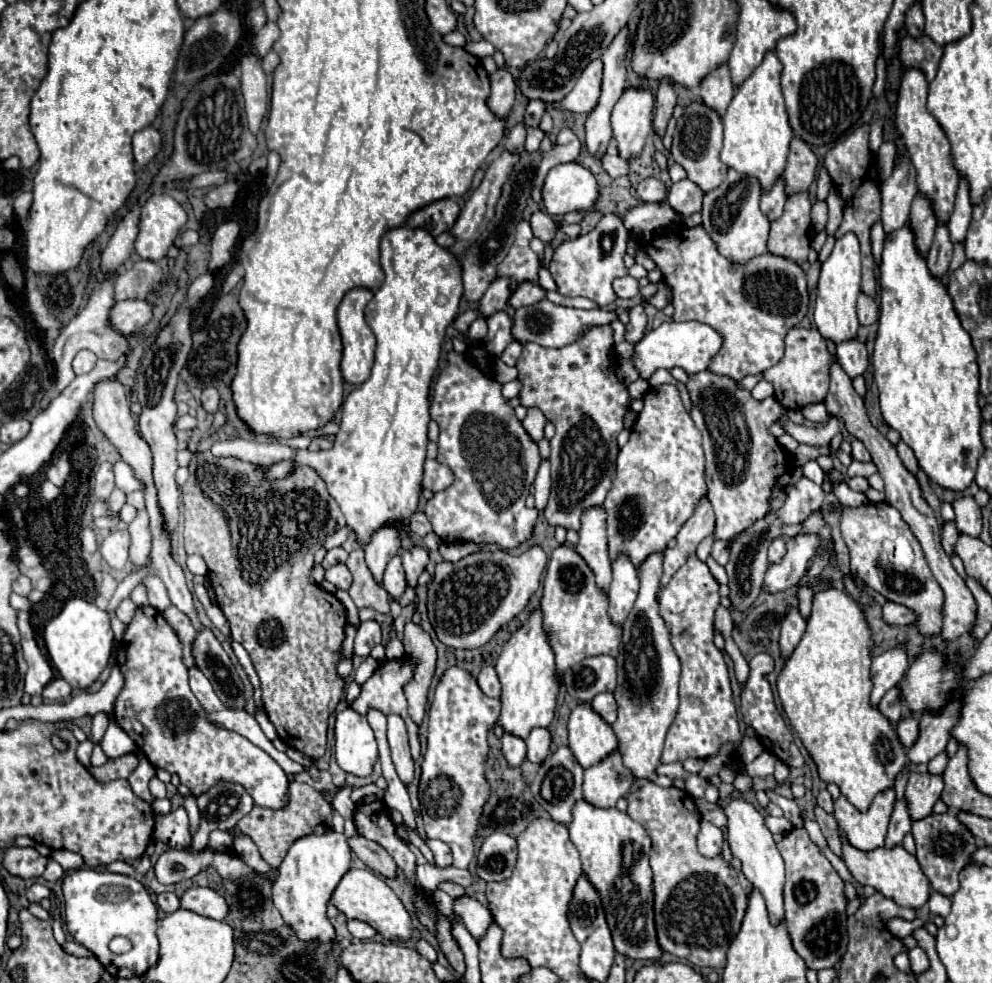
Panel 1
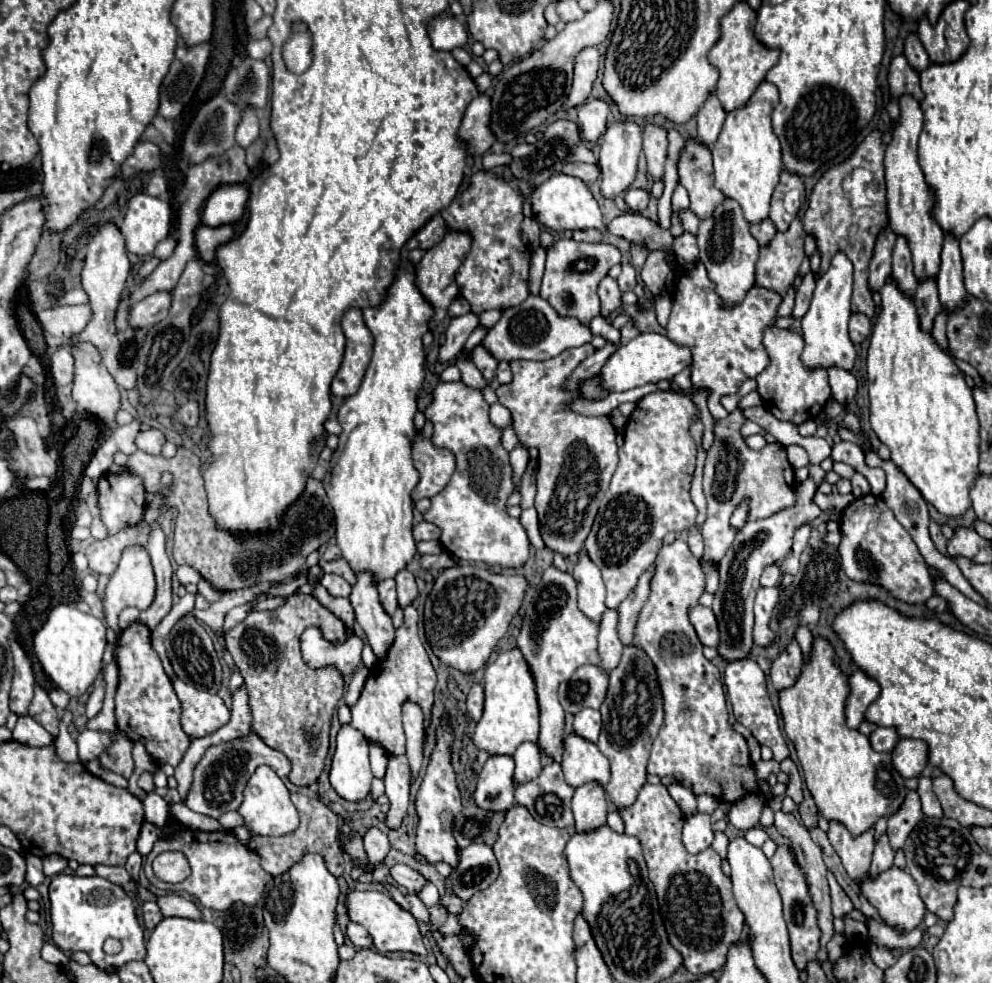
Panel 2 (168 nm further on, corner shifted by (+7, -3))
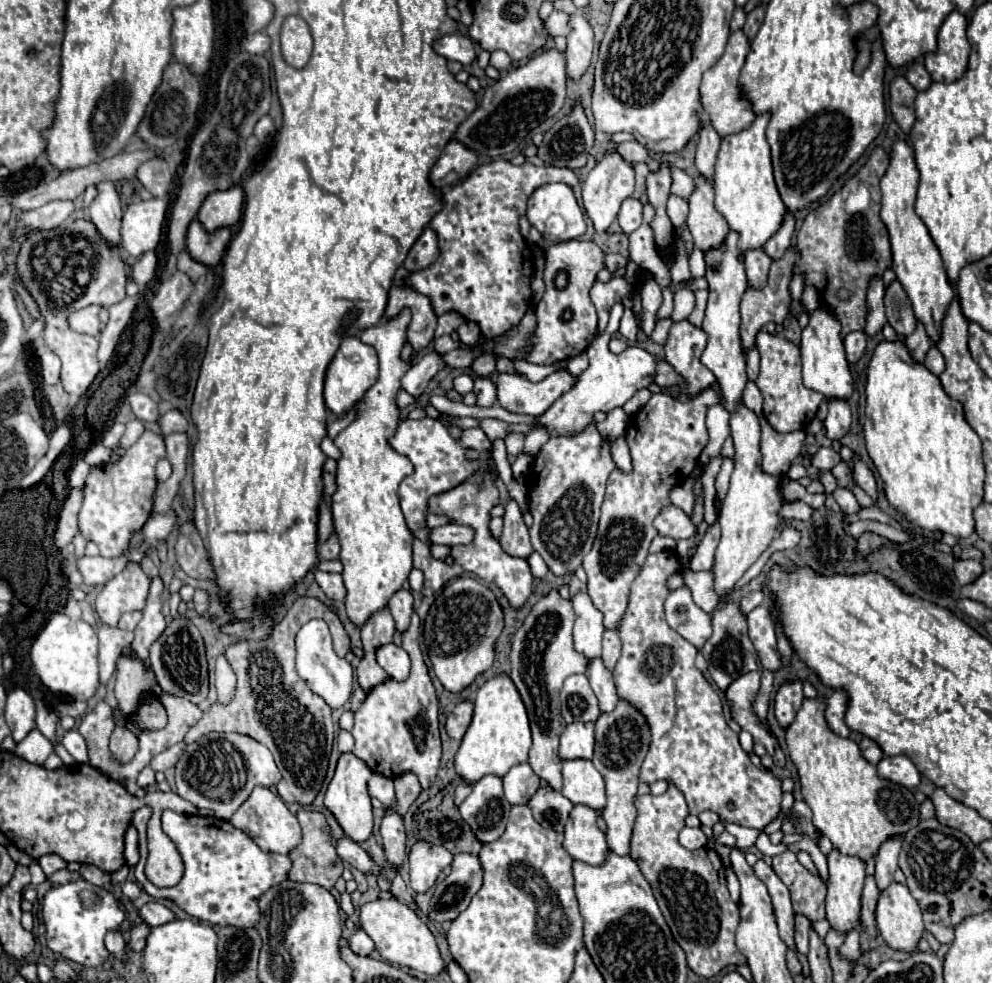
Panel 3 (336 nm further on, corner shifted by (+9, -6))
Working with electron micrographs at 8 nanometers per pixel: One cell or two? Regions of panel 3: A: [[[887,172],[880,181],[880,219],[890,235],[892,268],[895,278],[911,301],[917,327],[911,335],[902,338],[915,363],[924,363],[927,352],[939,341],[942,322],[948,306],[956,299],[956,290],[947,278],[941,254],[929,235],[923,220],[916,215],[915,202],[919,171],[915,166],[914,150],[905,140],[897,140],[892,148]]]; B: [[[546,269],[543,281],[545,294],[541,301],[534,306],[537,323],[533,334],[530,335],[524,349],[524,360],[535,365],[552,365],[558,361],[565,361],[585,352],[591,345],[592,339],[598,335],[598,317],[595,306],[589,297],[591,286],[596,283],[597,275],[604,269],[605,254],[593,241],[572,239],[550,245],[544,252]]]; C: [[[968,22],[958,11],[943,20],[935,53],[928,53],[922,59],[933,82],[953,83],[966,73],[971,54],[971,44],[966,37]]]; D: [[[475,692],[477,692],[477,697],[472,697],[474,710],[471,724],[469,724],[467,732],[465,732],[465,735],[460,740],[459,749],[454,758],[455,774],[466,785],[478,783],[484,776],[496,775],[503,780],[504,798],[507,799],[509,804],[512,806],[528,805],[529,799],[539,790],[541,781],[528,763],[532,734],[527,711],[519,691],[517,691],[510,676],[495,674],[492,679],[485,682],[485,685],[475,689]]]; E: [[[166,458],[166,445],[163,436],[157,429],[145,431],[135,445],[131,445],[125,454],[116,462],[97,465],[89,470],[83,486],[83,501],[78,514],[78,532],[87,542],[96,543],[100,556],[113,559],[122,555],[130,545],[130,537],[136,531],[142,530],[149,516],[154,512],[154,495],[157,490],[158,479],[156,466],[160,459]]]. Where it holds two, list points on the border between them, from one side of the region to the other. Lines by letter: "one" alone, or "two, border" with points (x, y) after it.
A: two, border (918, 322), (925, 333), (934, 344)
B: one
C: one
D: two, border (527, 762), (515, 764), (502, 778)
E: one

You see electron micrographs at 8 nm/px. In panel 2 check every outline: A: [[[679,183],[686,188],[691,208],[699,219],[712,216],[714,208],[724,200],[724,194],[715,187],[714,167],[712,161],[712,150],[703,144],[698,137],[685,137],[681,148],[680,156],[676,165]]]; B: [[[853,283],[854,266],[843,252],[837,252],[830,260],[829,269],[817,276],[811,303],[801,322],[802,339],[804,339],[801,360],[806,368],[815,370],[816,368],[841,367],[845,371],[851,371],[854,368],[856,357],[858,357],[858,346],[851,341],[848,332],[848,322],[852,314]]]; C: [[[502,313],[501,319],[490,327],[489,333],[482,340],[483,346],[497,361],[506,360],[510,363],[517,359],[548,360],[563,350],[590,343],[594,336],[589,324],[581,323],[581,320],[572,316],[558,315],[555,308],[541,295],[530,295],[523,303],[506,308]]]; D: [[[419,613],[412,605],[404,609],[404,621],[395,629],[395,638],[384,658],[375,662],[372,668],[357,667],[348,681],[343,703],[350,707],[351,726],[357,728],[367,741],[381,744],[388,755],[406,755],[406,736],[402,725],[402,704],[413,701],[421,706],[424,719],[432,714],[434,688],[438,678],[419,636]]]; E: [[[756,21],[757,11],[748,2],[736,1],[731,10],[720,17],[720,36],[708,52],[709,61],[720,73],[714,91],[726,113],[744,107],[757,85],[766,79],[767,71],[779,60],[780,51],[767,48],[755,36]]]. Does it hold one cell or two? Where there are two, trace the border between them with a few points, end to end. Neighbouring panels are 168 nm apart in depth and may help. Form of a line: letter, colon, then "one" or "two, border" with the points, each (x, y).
A: one
B: one
C: one
D: two, border (370, 669), (362, 690), (350, 707)
E: one

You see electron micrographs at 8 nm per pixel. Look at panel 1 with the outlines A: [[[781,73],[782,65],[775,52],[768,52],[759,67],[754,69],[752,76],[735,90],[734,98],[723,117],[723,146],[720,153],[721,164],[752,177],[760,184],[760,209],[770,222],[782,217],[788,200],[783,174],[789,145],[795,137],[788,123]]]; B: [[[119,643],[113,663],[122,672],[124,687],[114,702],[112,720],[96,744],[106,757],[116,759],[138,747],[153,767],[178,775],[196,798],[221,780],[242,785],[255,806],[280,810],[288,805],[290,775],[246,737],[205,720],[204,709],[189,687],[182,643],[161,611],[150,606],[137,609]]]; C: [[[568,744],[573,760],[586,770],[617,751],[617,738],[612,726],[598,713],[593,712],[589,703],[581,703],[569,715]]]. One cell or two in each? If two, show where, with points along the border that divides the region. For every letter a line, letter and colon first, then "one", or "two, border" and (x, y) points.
A: two, border (782, 178), (773, 187), (762, 195)
B: two, border (112, 719), (125, 732), (137, 746)
C: one

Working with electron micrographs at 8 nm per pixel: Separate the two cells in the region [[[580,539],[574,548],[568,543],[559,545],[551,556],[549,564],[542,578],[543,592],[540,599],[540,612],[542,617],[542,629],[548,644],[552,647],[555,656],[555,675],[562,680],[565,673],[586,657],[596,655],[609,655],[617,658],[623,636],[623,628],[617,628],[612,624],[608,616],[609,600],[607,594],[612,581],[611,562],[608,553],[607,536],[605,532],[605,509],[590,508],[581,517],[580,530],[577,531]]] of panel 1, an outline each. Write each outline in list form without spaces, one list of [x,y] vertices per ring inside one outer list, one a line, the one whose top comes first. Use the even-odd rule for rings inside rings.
[[[590,508],[581,517],[580,539],[575,549],[592,570],[597,589],[608,594],[612,581],[611,562],[605,532],[605,509]]]
[[[568,543],[559,545],[551,556],[549,556],[549,564],[542,578],[543,592],[540,599],[540,612],[542,617],[542,629],[548,644],[552,647],[555,656],[555,675],[562,680],[565,673],[586,657],[596,655],[609,655],[617,658],[619,655],[619,647],[623,636],[623,628],[617,628],[612,624],[608,616],[609,600],[607,594],[597,589],[595,578],[592,570],[585,565],[584,559],[578,555],[576,549]]]

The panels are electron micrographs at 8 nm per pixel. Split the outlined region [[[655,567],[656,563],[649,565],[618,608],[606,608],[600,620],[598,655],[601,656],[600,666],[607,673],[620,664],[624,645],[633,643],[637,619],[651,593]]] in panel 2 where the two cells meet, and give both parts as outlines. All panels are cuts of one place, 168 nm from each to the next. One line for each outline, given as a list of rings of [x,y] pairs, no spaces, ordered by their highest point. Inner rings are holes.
[[[656,563],[649,565],[641,574],[635,588],[618,606],[618,636],[624,645],[633,643],[637,619],[651,593],[651,579],[653,579],[655,567]]]
[[[606,608],[598,633],[598,655],[604,671],[608,673],[620,664],[623,647],[618,636],[618,608]]]

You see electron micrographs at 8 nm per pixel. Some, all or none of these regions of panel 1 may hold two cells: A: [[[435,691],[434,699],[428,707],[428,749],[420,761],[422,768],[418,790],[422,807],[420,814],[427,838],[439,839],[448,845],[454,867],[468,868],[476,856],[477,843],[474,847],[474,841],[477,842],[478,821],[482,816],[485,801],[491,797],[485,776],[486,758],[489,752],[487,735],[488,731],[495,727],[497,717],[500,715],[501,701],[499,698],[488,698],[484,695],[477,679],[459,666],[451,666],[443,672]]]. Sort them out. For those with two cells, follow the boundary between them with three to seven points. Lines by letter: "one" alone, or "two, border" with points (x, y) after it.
A: one

